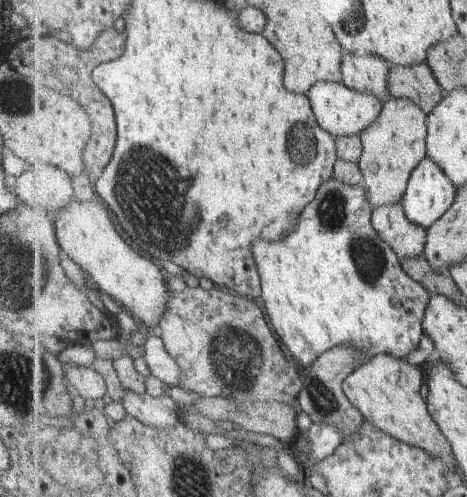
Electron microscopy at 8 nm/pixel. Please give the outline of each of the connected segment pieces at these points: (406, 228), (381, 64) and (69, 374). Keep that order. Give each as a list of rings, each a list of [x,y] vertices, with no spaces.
[[[402,202],[374,208],[372,224],[401,259],[424,255],[427,230],[408,220]]]
[[[343,52],[343,83],[348,88],[367,92],[385,102],[389,97],[388,86],[391,64],[381,56],[357,56]]]
[[[66,366],[66,379],[73,393],[79,394],[83,399],[97,399],[107,396],[107,382],[105,378],[91,366],[83,369],[83,366]]]

